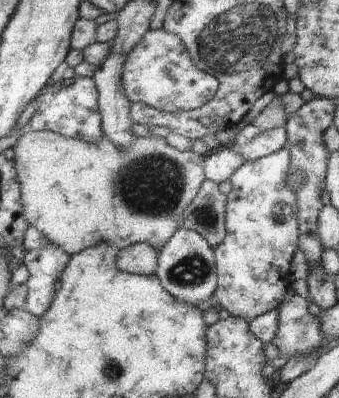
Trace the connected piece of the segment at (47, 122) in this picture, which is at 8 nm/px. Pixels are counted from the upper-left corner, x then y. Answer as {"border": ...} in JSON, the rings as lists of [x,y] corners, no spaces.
{"border":[[[78,78],[70,85],[63,84],[64,79],[52,79],[47,87],[39,94],[38,108],[29,122],[32,130],[49,130],[52,132],[60,133],[70,138],[79,138],[88,142],[96,142],[102,138],[103,131],[103,118],[101,109],[99,108],[99,96],[97,84],[93,78]]]}

